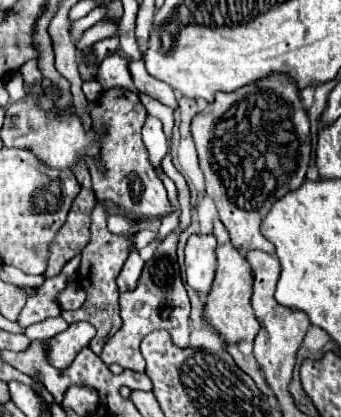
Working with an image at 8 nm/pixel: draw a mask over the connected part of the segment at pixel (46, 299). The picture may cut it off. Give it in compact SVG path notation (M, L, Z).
M74 257L72 261L66 263L66 267L62 269L60 275L46 279L40 287L36 287L34 295L27 298L24 309L20 311L16 323L20 327L28 327L28 325L44 321L48 317L58 317L62 309L60 309L56 297L66 287L66 279L76 275L76 269L72 269L72 267L78 267L78 265L80 265L80 257Z

